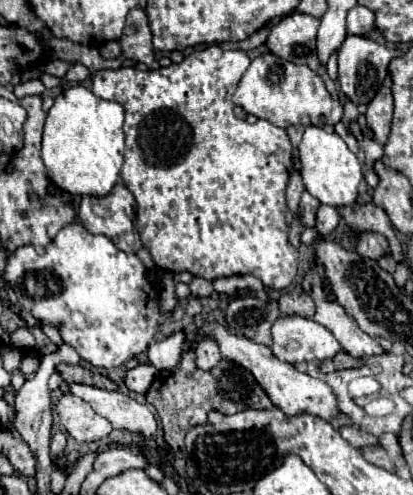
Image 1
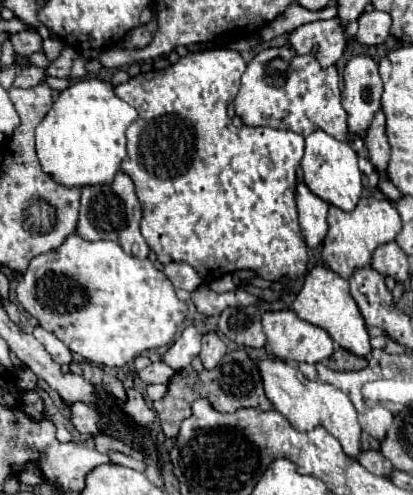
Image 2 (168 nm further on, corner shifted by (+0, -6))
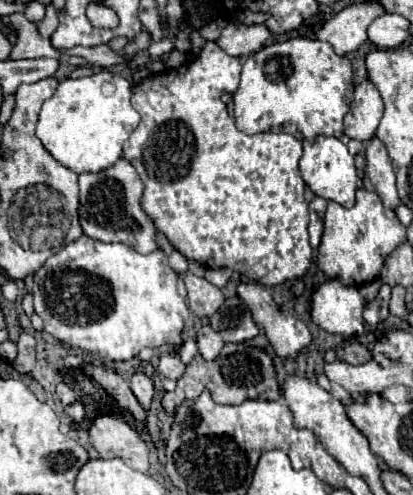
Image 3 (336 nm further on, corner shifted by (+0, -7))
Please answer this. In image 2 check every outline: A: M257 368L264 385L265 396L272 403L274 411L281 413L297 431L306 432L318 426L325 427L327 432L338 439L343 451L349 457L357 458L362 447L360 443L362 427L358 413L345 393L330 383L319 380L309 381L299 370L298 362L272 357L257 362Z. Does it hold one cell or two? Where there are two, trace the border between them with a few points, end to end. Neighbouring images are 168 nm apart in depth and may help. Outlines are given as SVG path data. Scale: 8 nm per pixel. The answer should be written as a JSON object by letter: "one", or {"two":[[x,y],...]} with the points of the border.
{"A":"one"}

